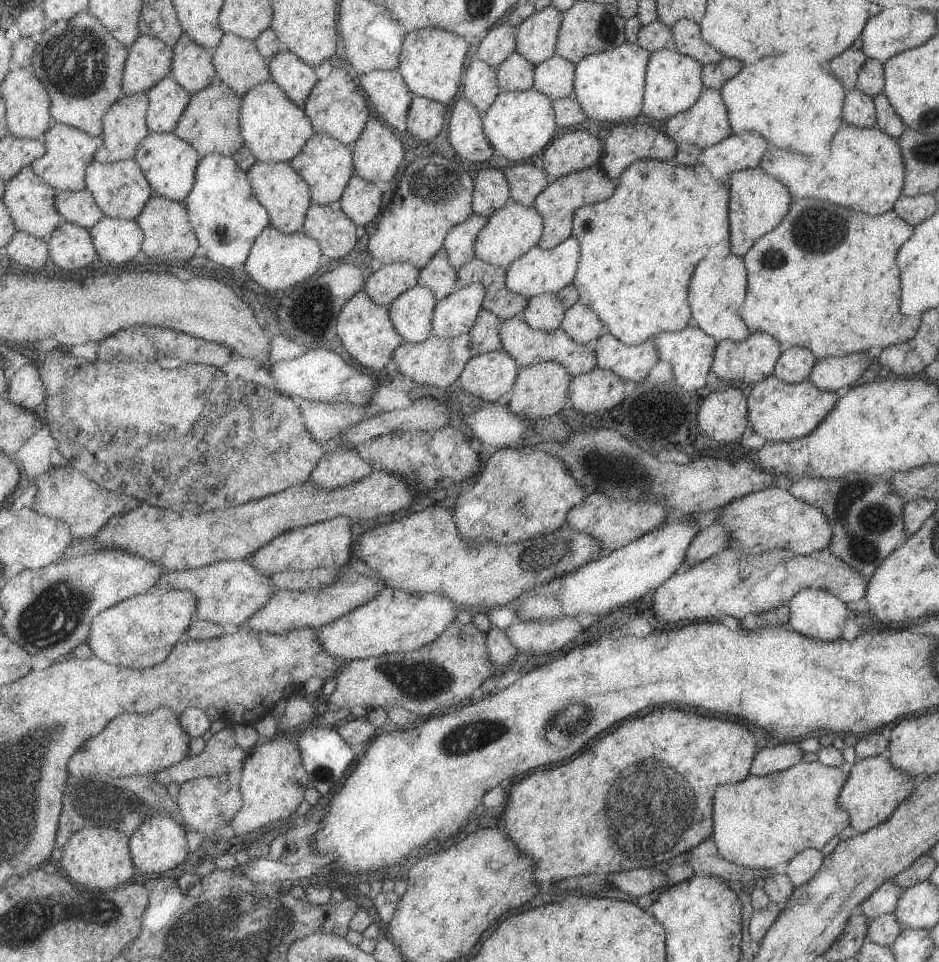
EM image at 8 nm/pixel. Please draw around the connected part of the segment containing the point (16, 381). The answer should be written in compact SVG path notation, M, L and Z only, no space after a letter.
M33 364L33 366L25 366L17 370L4 396L9 401L32 411L41 402L46 402L47 388L45 388L43 377L39 374L39 368Z

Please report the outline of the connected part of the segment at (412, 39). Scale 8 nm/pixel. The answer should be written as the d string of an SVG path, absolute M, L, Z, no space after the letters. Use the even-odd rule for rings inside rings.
M441 28L408 32L398 70L416 97L429 98L444 105L451 104L459 94L465 77L469 43L468 38Z

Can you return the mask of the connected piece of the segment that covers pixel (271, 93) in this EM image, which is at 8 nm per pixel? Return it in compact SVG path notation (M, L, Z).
M275 80L254 86L243 97L241 128L246 147L261 162L291 162L316 133L304 107L295 104Z

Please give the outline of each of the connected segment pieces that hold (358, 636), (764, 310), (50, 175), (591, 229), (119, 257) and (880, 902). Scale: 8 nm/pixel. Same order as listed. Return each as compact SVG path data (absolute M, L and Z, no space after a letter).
M384 587L375 600L317 629L317 638L327 652L347 663L384 654L410 653L437 640L453 624L458 610L453 600L443 594L413 594Z
M807 197L794 198L790 202L787 214L783 217L783 220L773 230L759 237L742 256L746 268L747 284L745 298L741 308L737 310L737 314L741 317L750 333L764 332L769 334L782 347L800 346L801 348L806 348L816 359L842 357L848 355L849 352L866 352L871 346L885 348L885 346L907 342L909 338L915 336L915 330L920 323L920 315L906 317L899 312L900 274L895 258L899 246L913 234L913 230L914 227L907 224L905 220L901 220L894 209L877 216L869 216L862 212L853 212L853 210L849 210L849 208L844 206L835 206L835 204L829 204L829 202L821 202L821 200L811 200L811 198Z
M53 123L46 132L47 154L32 164L34 171L59 191L86 189L86 171L96 161L98 149L104 146L103 137L95 137L66 123Z
M715 144L702 149L697 162L701 166L699 164L677 166L677 164L673 164L672 160L671 162L657 159L636 160L620 174L618 182L615 183L614 193L607 200L582 206L575 215L572 236L578 238L582 246L582 258L574 280L575 286L579 289L580 302L595 311L595 314L602 319L605 331L623 344L638 345L640 342L652 339L660 332L675 332L691 323L687 290L695 264L707 257L723 258L730 252L730 234L729 228L727 228L730 178L727 178L727 162L723 162L723 158L719 158L719 154L715 154Z
M106 216L90 231L103 260L127 264L143 251L145 234L137 219Z
M892 879L883 881L877 890L858 904L857 911L863 914L867 921L883 914L892 914L902 892L903 889L899 888Z

